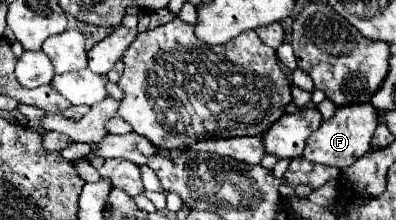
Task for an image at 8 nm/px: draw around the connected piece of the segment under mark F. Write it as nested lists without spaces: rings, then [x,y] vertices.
[[[372,104],[340,106],[336,110],[336,114],[330,120],[322,122],[322,126],[308,138],[306,148],[304,148],[304,158],[314,164],[336,166],[340,170],[348,168],[370,150],[370,138],[372,138],[376,126],[378,126],[376,108]]]

